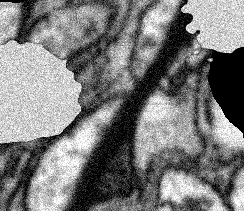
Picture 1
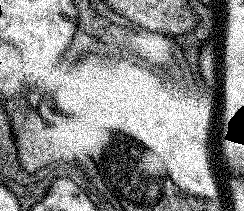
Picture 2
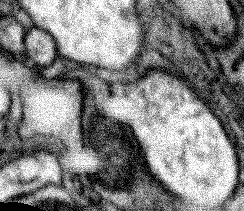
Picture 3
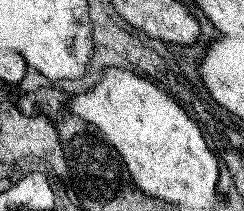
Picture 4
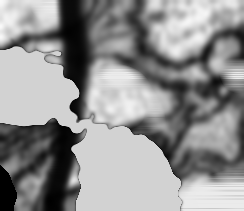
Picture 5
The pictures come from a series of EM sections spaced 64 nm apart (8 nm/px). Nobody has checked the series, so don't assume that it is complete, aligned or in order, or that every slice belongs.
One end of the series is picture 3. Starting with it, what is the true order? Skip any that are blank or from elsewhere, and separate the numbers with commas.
3, 1, 4, 5, 2

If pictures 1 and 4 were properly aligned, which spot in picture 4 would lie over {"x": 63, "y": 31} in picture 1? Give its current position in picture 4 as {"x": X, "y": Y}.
{"x": 171, "y": 14}

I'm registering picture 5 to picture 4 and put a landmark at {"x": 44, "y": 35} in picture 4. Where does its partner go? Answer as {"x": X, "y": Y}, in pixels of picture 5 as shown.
{"x": 173, "y": 33}

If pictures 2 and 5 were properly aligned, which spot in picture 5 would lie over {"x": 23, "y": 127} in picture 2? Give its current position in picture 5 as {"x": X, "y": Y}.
{"x": 243, "y": 115}

